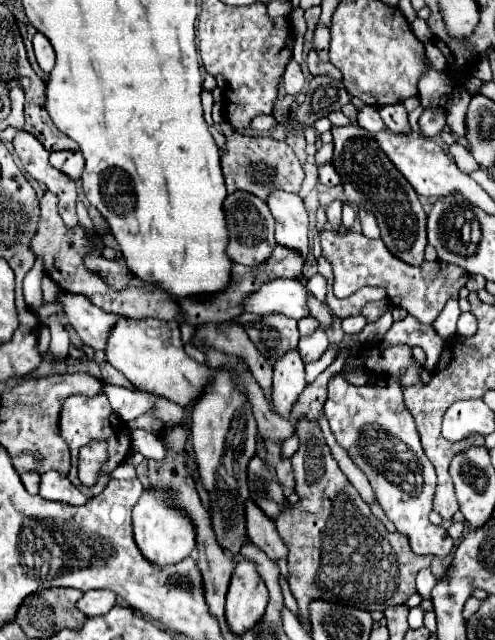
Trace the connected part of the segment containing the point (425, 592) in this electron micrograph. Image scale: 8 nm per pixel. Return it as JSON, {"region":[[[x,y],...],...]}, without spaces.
{"region":[[[426,568],[426,570],[422,570],[422,572],[418,574],[416,584],[418,584],[418,594],[424,596],[424,598],[430,598],[430,596],[432,596],[430,592],[432,592],[432,588],[438,584],[438,580],[436,580],[434,574],[430,572],[430,568]]]}

